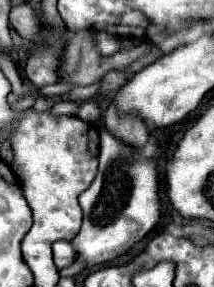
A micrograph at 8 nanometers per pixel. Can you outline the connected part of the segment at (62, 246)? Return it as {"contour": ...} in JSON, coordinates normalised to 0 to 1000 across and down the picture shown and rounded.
{"contour":[[[266,840],[257,847],[257,923],[276,937],[322,930],[350,909],[350,868],[322,840]]]}

